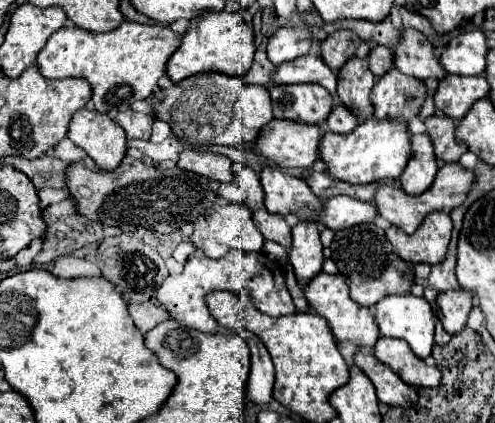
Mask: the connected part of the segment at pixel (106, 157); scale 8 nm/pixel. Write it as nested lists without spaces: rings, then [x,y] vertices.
[[[79,109],[71,117],[67,137],[101,169],[115,169],[127,153],[127,139],[121,127],[109,115],[91,109]]]

